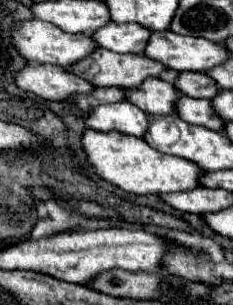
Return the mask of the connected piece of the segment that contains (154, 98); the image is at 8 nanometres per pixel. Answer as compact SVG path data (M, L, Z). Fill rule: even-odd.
M148 78L142 86L126 90L128 102L152 116L168 116L176 112L176 102L180 98L174 84L160 78Z

